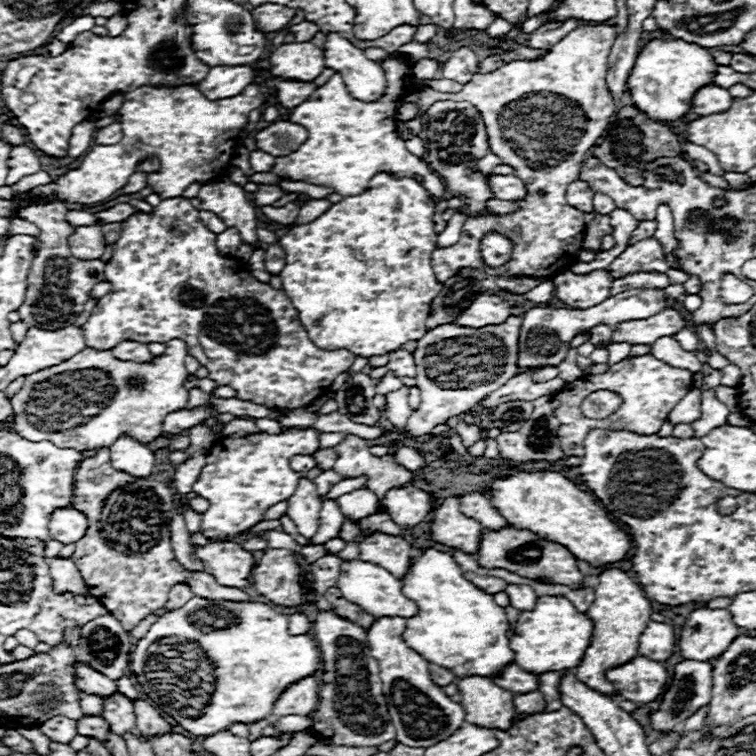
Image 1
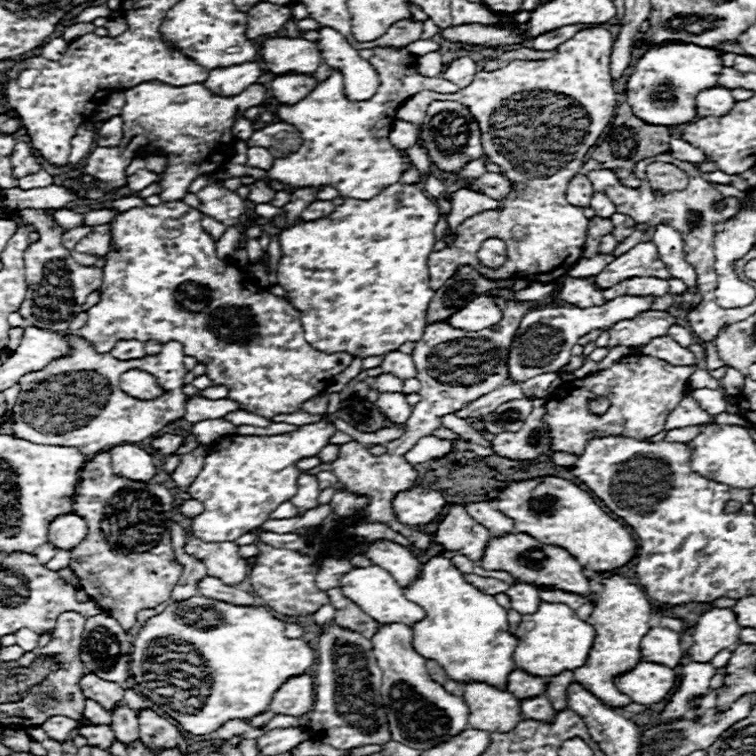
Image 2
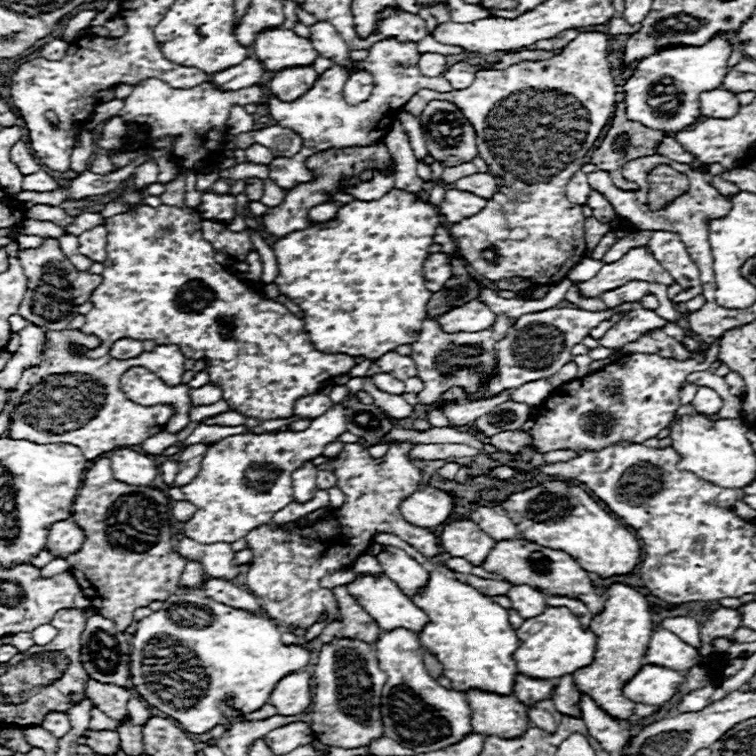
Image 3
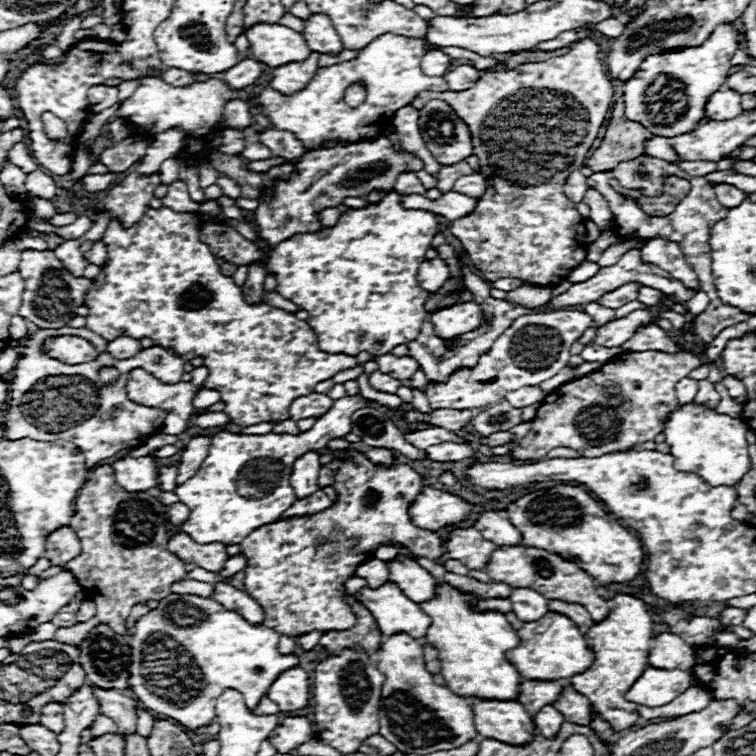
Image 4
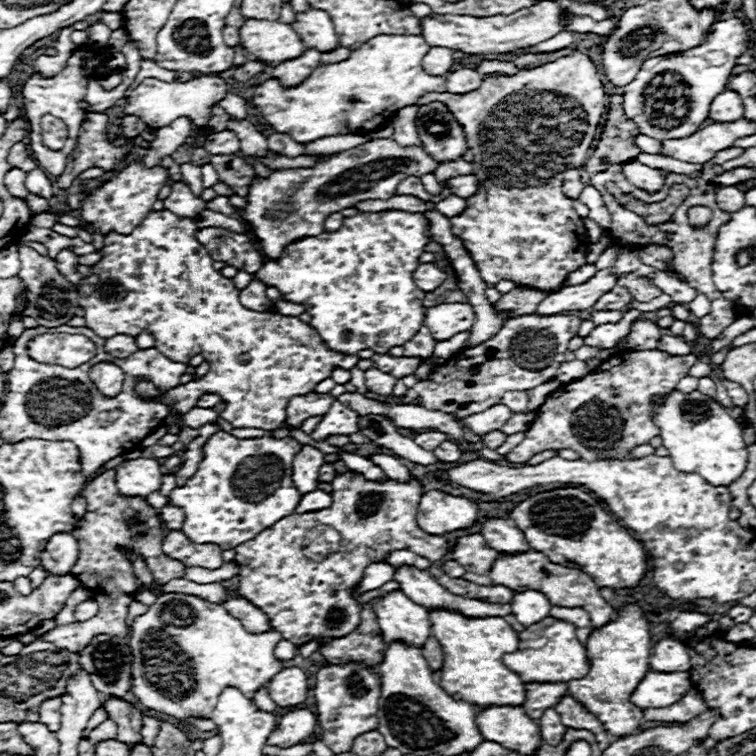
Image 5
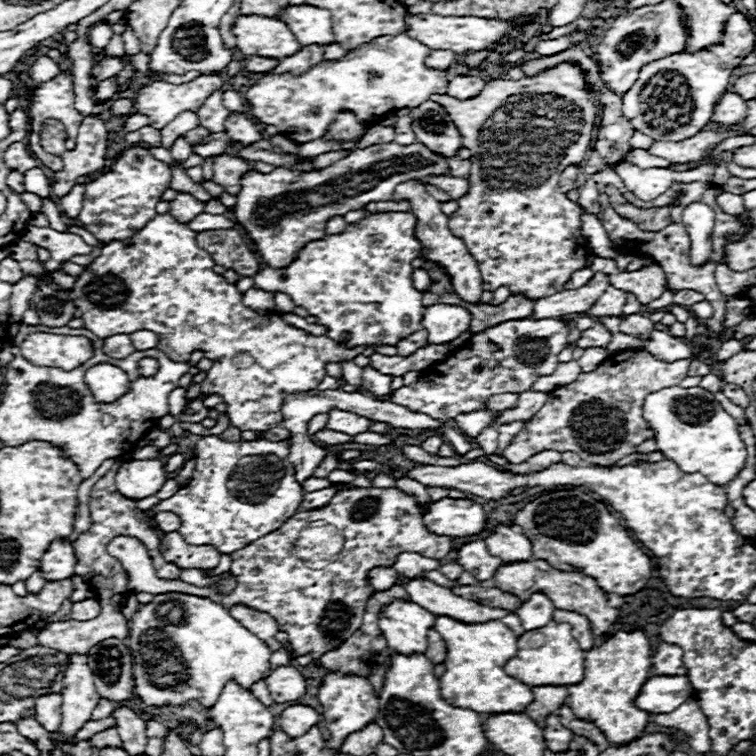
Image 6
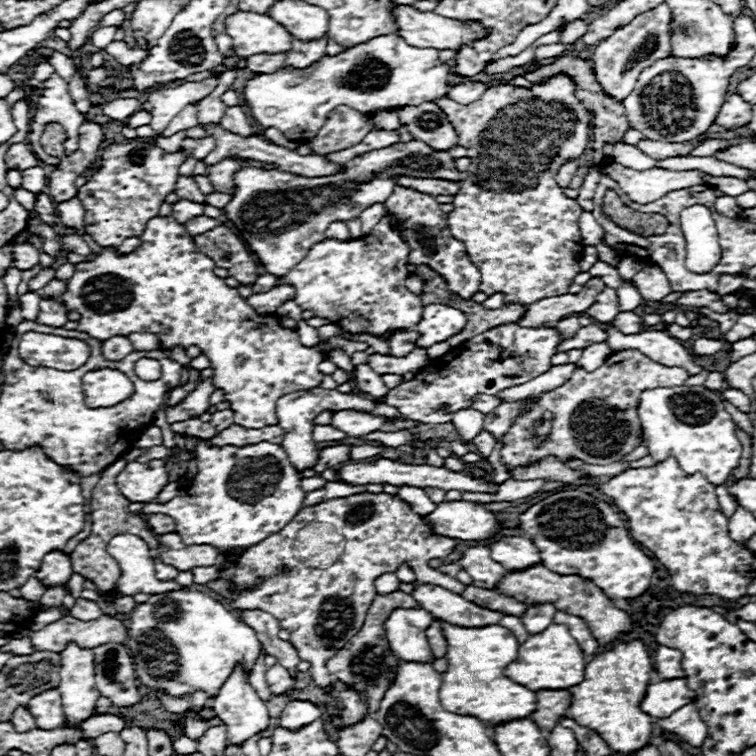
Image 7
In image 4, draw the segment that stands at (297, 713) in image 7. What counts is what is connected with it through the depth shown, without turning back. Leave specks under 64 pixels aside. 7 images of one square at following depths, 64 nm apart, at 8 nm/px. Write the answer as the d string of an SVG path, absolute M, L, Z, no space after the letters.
M287 717L266 740L278 750L278 752L290 752L296 750L300 744L314 738L312 724L306 717Z

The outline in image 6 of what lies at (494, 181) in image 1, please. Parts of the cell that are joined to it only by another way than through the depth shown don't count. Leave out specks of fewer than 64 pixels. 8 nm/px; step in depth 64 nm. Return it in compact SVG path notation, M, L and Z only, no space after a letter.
M430 176L428 178L434 186L444 190L452 198L460 198L462 194L468 192L468 178L452 178L452 176Z

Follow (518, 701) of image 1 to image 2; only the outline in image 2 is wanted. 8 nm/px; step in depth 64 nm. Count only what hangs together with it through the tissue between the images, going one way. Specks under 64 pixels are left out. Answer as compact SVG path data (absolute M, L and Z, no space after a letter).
M544 694L520 700L520 710L524 718L534 718L534 720L550 720L554 716L554 708Z

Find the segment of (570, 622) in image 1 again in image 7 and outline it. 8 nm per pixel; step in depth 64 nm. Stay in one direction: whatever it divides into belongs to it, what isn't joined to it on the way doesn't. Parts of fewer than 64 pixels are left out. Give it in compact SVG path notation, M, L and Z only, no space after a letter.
M550 624L540 634L530 634L526 642L520 644L518 658L506 666L504 674L514 678L514 682L522 682L522 686L530 690L562 690L576 686L584 680L586 656L578 642L572 638L570 628L566 624Z

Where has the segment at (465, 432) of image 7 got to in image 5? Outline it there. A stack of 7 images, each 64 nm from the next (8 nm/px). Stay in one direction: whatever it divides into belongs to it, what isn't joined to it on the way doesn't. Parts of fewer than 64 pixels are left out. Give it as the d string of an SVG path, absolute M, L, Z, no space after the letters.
M496 404L492 406L490 410L484 410L484 412L478 412L478 414L472 414L470 418L462 418L462 424L468 426L474 434L488 434L492 430L502 430L502 426L514 416L514 412L504 406L504 404Z

